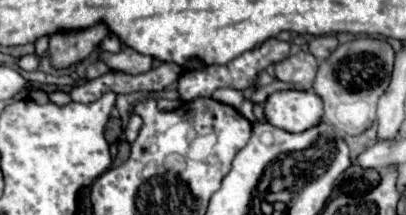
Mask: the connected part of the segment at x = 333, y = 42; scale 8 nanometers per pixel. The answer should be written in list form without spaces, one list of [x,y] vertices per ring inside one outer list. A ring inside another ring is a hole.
[[[316,36],[310,40],[310,52],[318,58],[318,60],[326,60],[326,56],[330,56],[330,52],[338,46],[338,38],[336,36]]]

